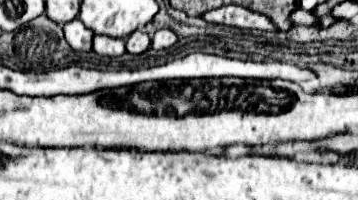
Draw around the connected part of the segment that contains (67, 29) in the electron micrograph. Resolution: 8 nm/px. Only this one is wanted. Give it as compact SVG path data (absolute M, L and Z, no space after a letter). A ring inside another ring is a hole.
M78 17L64 25L64 35L66 35L66 41L70 43L72 49L76 49L76 51L90 51L92 49L92 35L94 33L90 29L86 29Z

